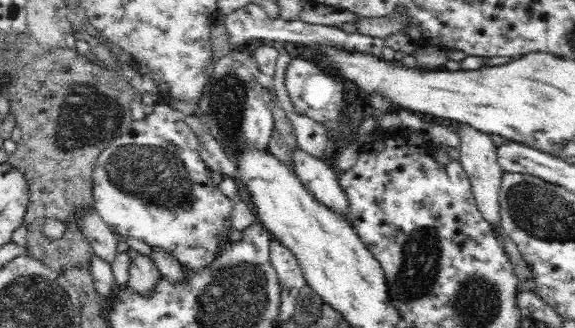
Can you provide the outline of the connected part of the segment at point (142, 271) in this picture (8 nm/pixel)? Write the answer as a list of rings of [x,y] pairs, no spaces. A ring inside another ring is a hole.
[[[127,251],[131,256],[127,287],[133,289],[133,292],[141,295],[151,294],[157,283],[161,281],[162,273],[149,257],[138,252]]]

